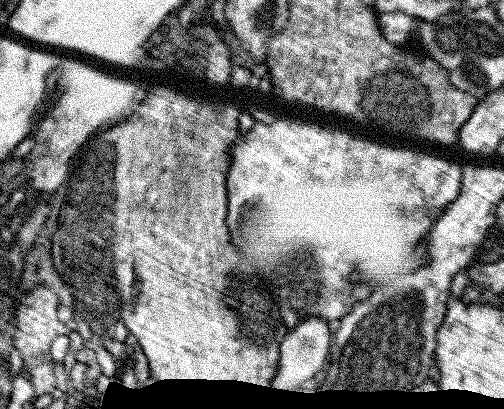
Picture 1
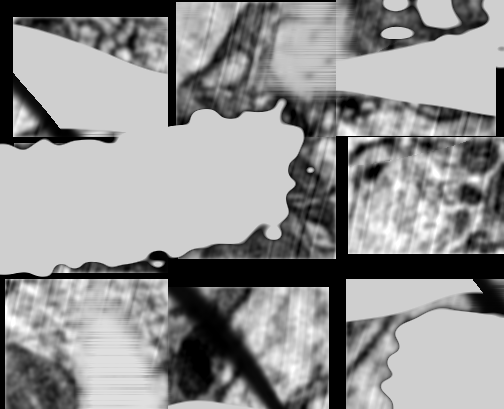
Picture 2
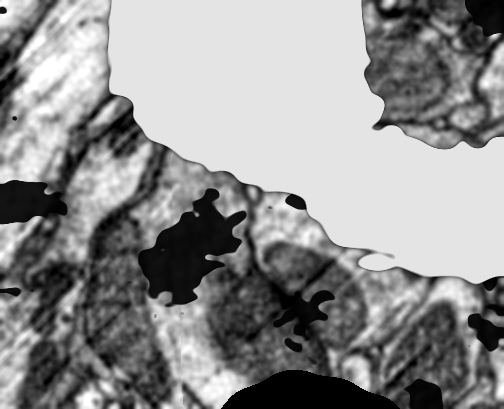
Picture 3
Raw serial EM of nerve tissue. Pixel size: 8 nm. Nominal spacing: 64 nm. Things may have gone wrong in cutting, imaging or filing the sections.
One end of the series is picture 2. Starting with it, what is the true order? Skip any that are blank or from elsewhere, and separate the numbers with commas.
2, 3, 1

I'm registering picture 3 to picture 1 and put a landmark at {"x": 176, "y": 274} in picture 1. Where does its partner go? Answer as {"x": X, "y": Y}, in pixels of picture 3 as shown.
{"x": 212, "y": 318}

